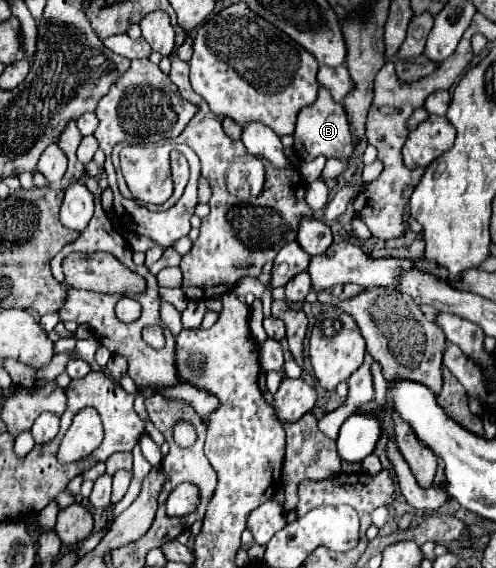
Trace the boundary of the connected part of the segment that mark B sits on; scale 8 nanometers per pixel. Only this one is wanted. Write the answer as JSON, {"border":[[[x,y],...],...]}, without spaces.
{"border":[[[325,87],[319,89],[317,99],[303,107],[297,115],[297,129],[294,134],[294,150],[303,161],[311,161],[317,155],[325,157],[337,157],[337,159],[347,159],[355,145],[351,141],[351,125],[347,119],[347,111],[341,103],[335,103]]]}

